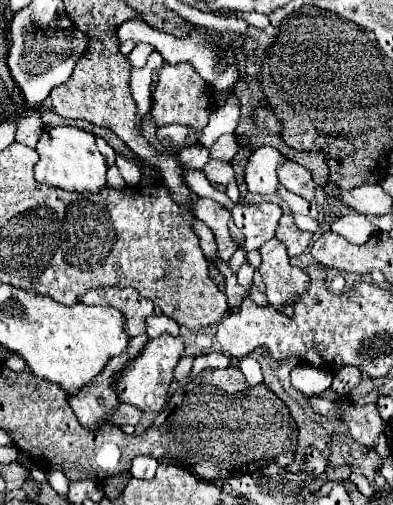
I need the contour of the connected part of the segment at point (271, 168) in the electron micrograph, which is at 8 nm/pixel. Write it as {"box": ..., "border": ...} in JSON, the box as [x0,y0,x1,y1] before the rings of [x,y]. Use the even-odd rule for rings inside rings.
{"box":[247,147,285,193],"border":[[[259,147],[247,163],[247,187],[251,193],[273,193],[277,191],[279,179],[277,169],[285,163],[285,157],[273,147]]]}

